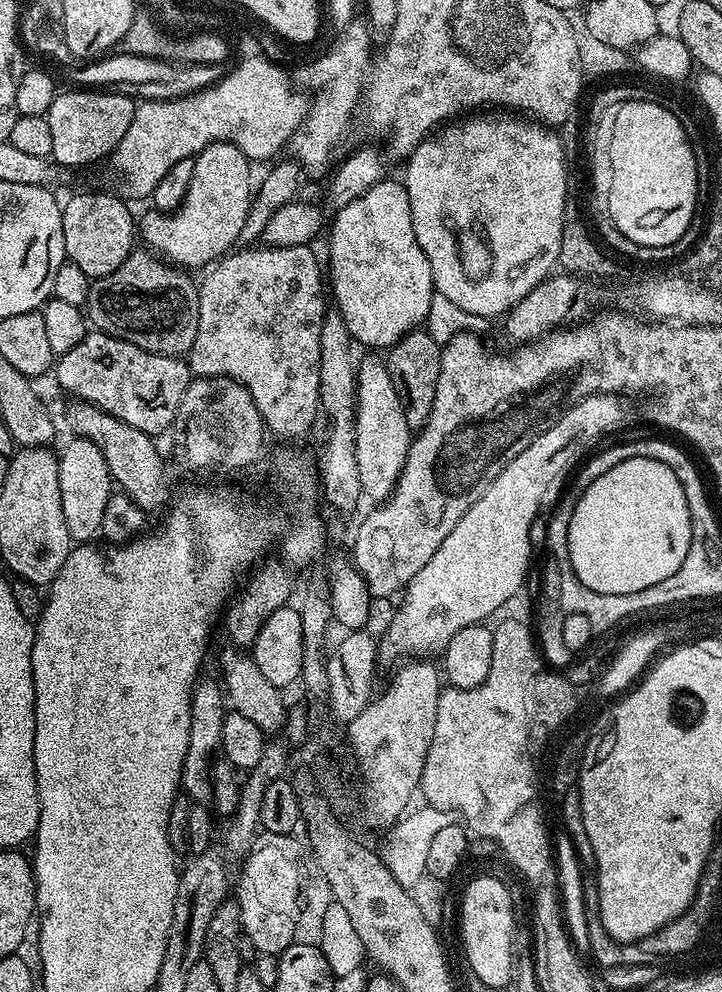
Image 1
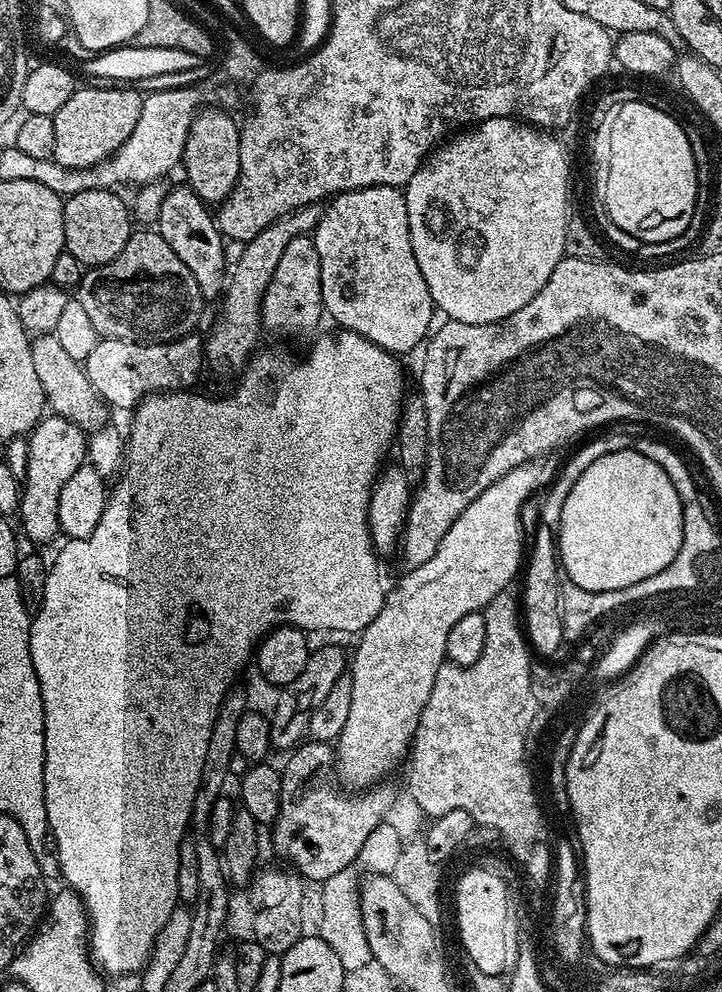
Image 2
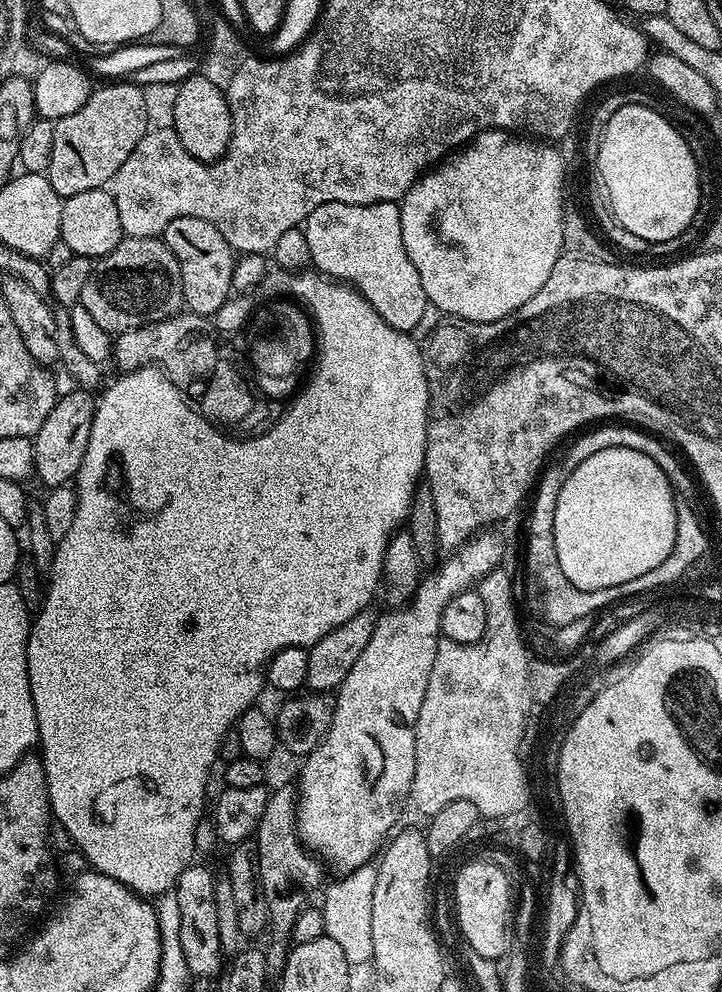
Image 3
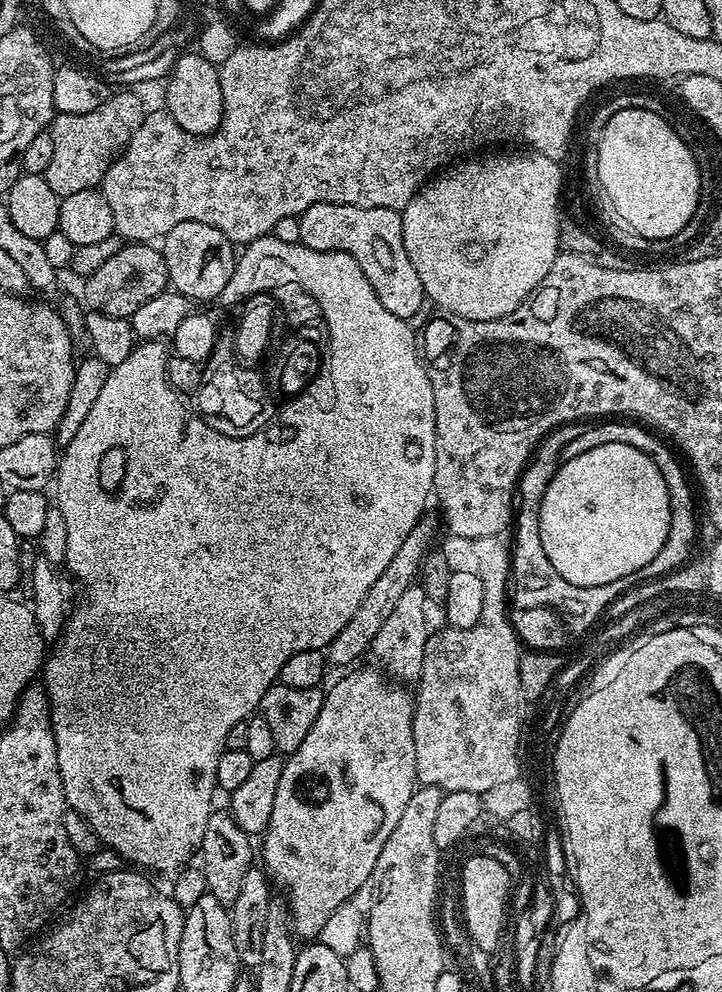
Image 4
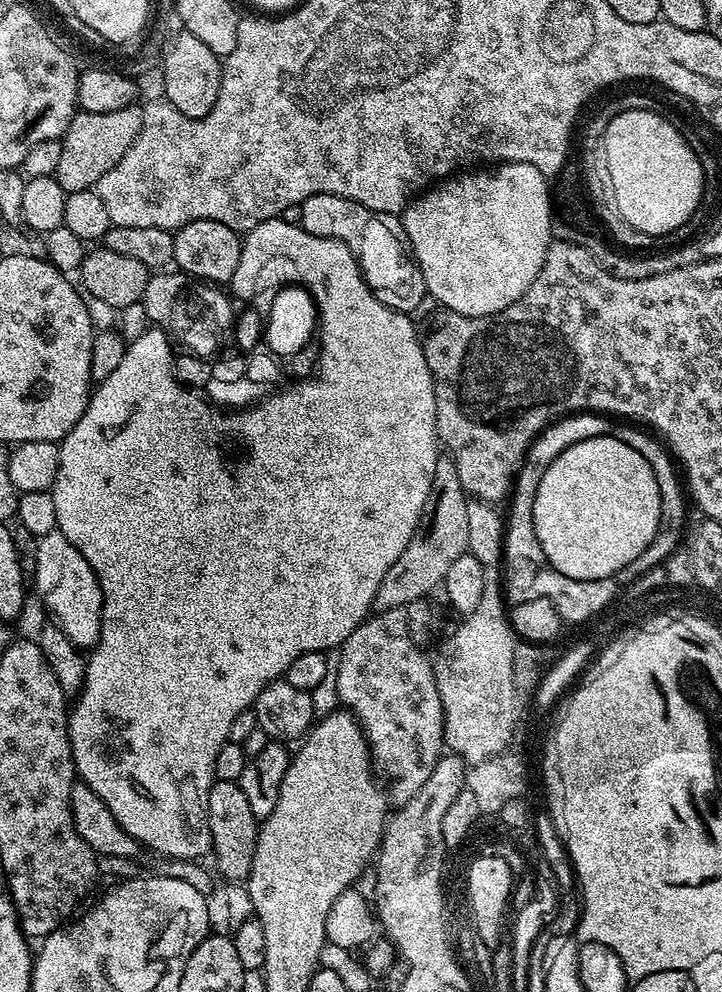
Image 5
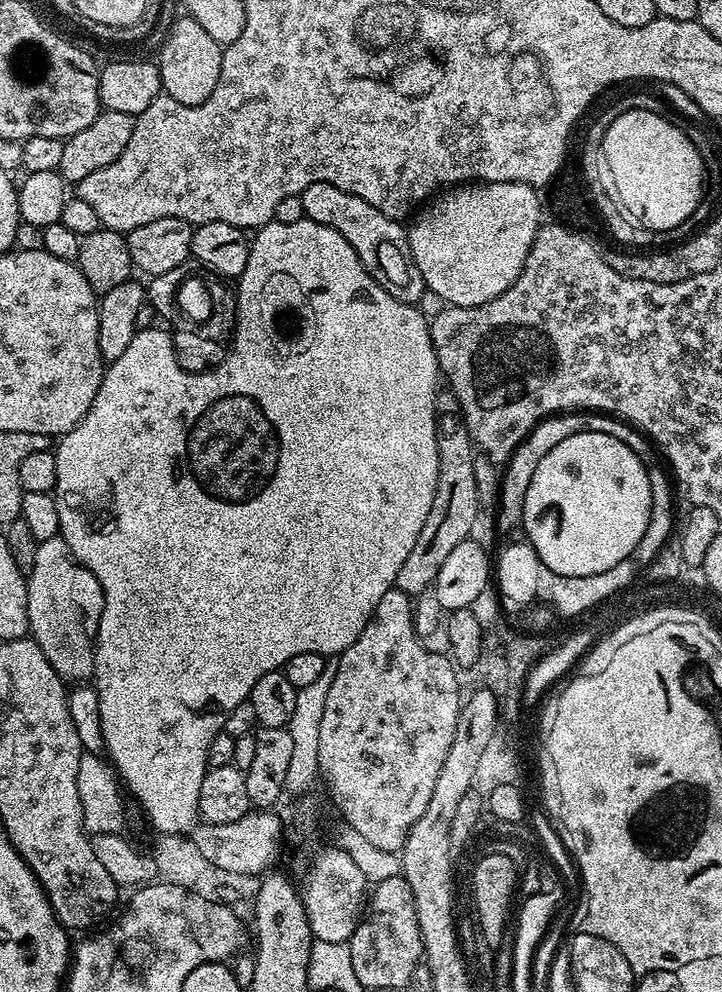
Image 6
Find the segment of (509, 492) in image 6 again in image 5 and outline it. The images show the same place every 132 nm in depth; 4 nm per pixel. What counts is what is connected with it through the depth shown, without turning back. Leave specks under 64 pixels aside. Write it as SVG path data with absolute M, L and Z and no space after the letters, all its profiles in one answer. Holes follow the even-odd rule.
M571 413L552 421L528 448L524 456L523 464L519 468L516 479L513 481L513 489L510 493L508 503L510 508L506 510L507 516L512 520L514 530L528 530L528 522L533 520L534 498L537 497L538 486L541 485L542 475L549 469L551 462L578 441L586 441L588 438L600 437L611 431L607 417L599 413Z

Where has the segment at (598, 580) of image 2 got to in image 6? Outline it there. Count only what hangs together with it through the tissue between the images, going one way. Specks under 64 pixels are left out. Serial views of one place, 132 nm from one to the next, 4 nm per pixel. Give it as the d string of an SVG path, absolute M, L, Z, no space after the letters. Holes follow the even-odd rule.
M576 433L554 446L534 472L526 491L524 530L532 551L546 562L546 566L550 566L550 570L554 570L554 574L602 574L602 570L610 570L632 555L638 542L642 542L642 534L646 534L646 526L650 522L651 505L652 487L648 470L630 446L608 433Z

